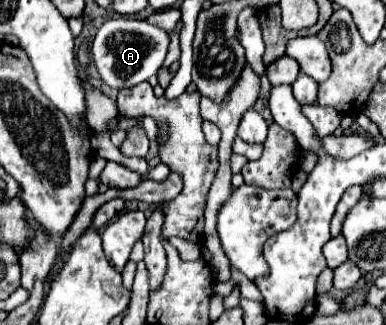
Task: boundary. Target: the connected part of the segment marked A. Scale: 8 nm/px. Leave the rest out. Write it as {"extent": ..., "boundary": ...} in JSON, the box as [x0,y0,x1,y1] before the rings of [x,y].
{"extent":[91,17,169,89],"boundary":[[[119,17],[119,19],[109,19],[101,25],[91,47],[91,59],[101,73],[101,79],[109,87],[123,89],[123,87],[133,87],[137,83],[143,83],[151,75],[155,75],[165,61],[167,49],[169,49],[167,31],[147,23],[141,17],[133,17],[133,19]]]}

